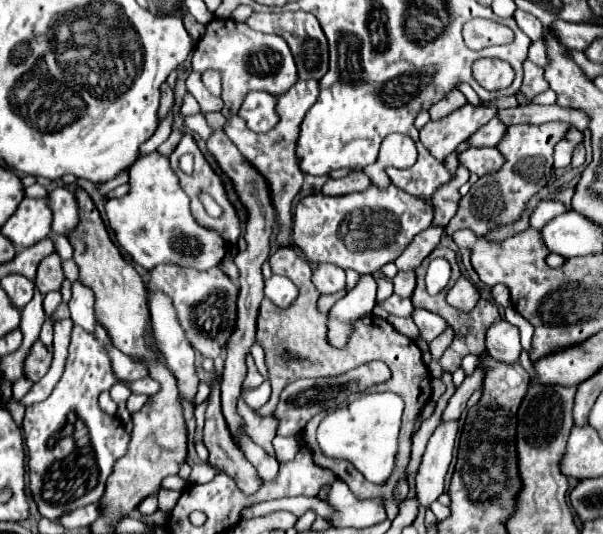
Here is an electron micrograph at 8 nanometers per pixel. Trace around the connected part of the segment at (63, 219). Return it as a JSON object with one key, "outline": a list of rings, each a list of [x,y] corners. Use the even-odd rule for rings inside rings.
{"outline":[[[63,186],[51,190],[47,194],[49,208],[53,212],[53,230],[59,234],[67,234],[79,220],[75,194]]]}

